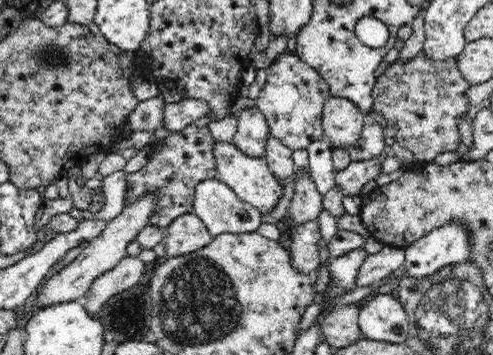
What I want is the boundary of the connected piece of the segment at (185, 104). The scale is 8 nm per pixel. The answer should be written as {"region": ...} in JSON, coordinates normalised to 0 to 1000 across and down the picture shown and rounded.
{"region":[[[396,276],[367,279],[355,293],[335,296],[335,363],[359,375],[379,355],[391,352],[400,338],[428,324],[420,287]]]}

